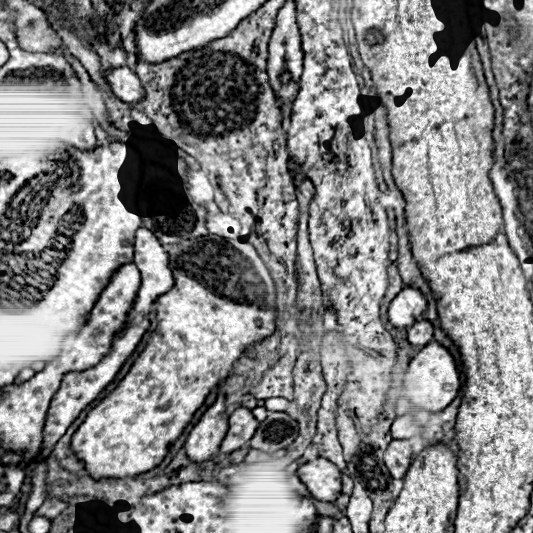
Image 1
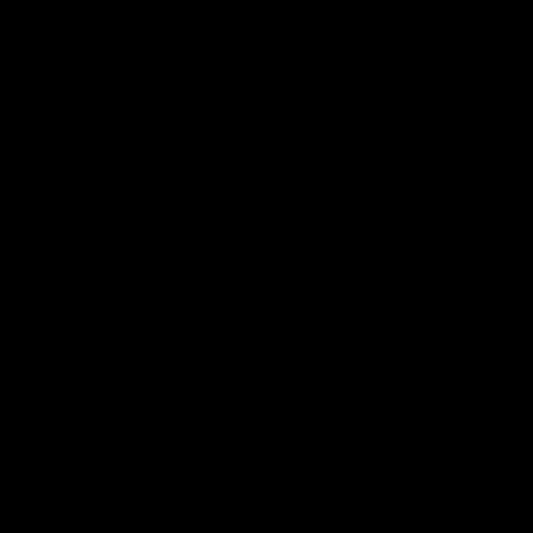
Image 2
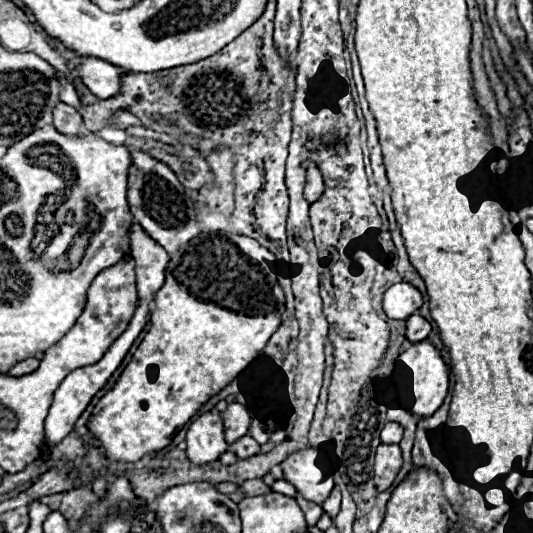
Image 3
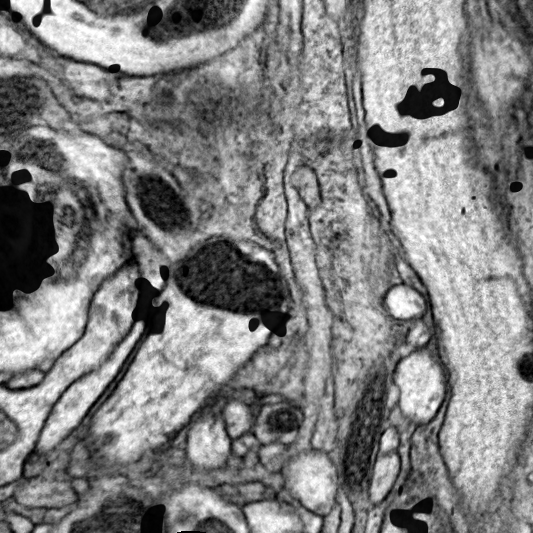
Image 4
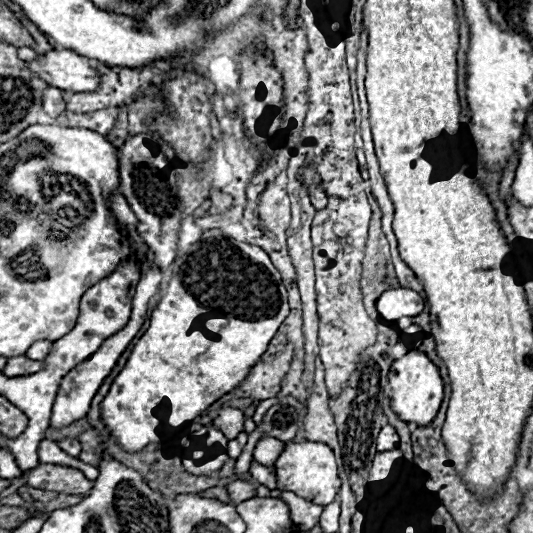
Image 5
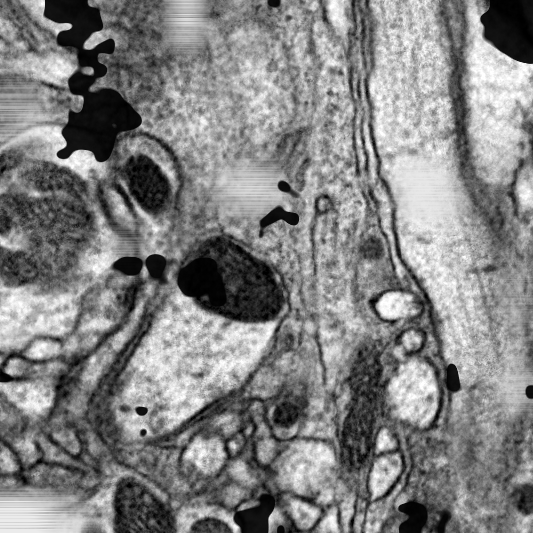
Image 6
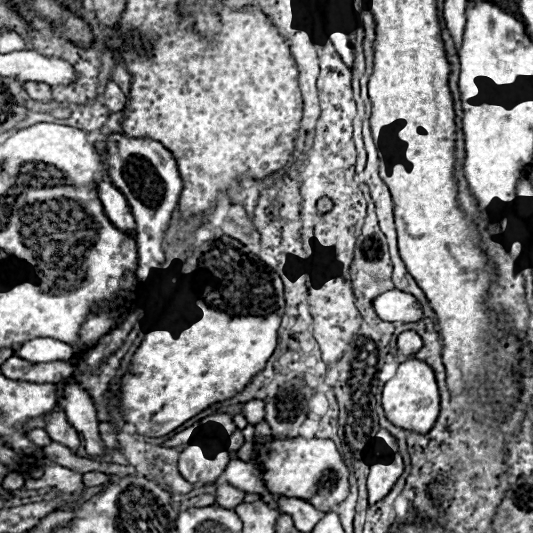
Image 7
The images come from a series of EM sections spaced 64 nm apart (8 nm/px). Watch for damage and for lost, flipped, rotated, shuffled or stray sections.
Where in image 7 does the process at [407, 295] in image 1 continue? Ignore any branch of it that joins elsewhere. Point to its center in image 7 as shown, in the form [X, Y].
[394, 306]

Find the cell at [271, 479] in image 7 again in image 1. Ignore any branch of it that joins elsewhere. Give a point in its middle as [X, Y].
[320, 475]

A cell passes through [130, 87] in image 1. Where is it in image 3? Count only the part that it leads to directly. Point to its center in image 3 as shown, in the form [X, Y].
[105, 81]

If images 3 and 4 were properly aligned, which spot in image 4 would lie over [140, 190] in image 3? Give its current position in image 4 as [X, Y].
[142, 196]

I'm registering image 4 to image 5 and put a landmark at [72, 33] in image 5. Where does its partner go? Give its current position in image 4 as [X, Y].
[68, 40]

